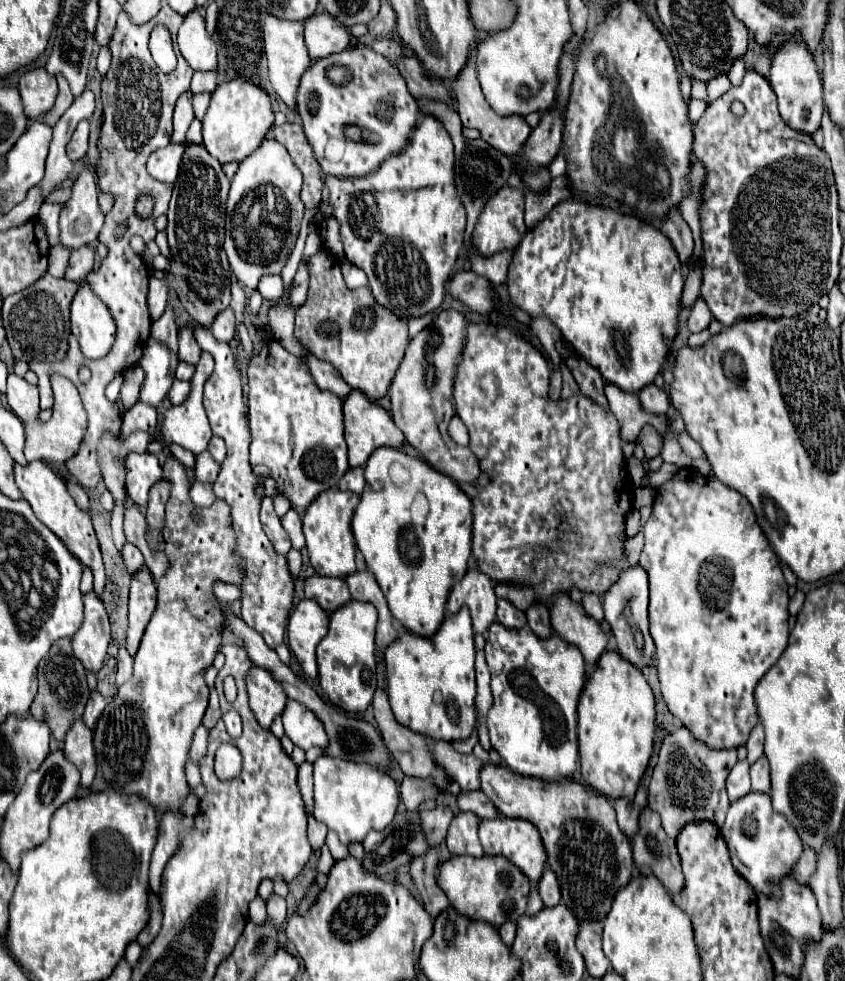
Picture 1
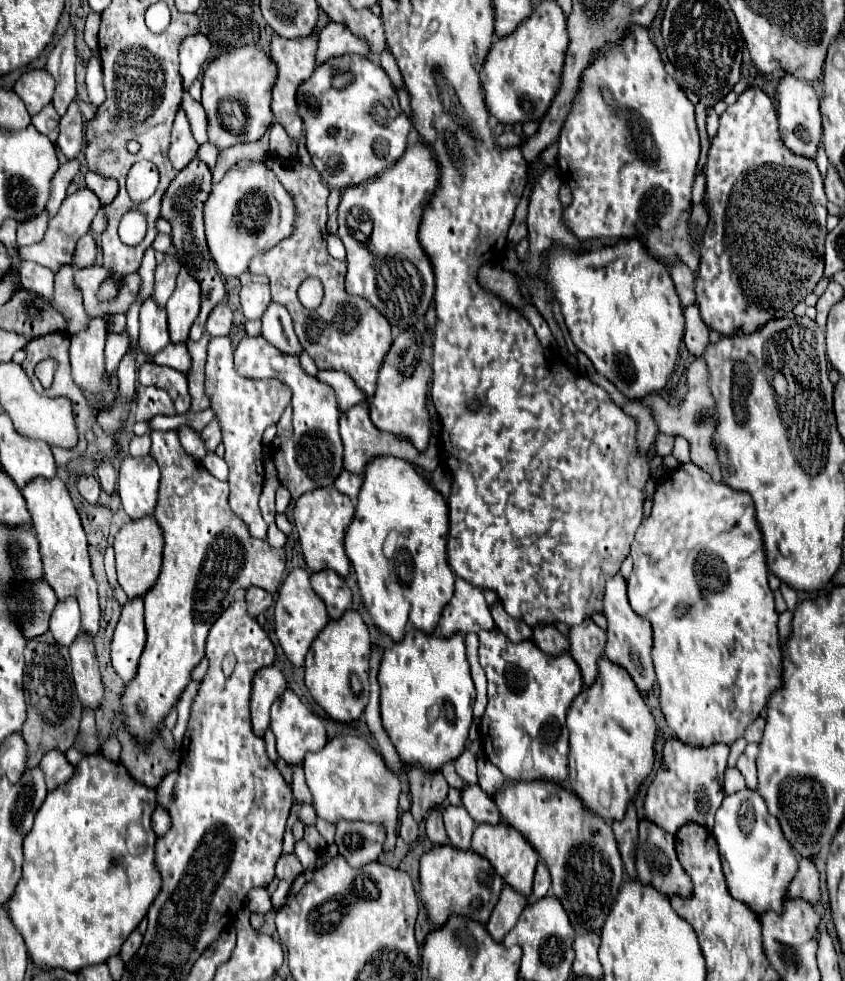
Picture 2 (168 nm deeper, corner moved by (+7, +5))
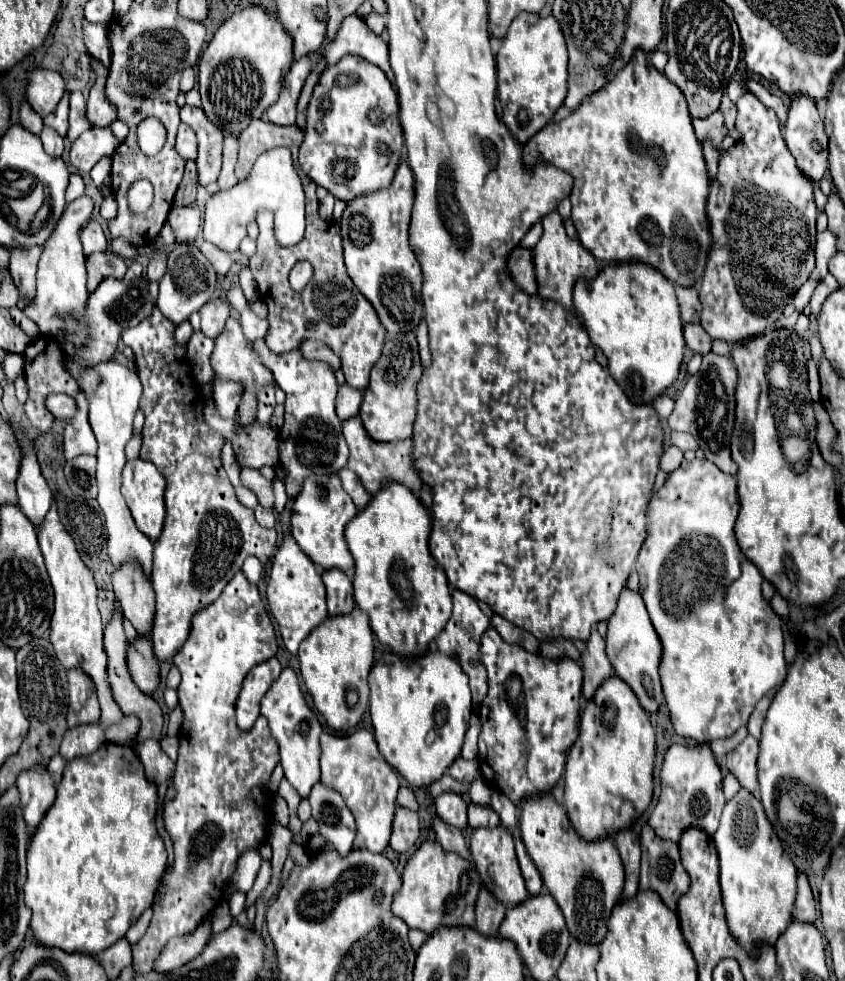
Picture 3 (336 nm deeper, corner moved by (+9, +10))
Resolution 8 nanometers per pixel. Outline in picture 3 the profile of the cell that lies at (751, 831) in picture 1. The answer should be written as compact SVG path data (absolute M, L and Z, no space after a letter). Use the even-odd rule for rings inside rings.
M739 789L733 799L729 799L723 807L719 829L713 835L717 853L719 853L719 865L721 865L721 893L723 893L723 905L727 911L727 925L737 941L751 951L753 943L769 943L773 945L777 937L785 931L785 927L793 919L793 903L795 903L795 879L797 869L789 857L789 853L783 849L783 843L779 841L777 833L773 831L773 825L769 823L765 809L761 801L747 789Z

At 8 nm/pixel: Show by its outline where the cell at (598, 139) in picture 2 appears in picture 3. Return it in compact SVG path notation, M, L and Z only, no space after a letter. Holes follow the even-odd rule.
M643 49L635 51L635 57L631 57L629 63L607 85L603 85L603 89L591 93L567 119L563 119L561 123L545 125L527 143L527 147L525 147L525 161L531 165L539 155L541 155L543 161L563 169L565 173L569 173L573 177L573 191L571 191L573 211L571 211L571 219L575 223L579 241L597 259L609 261L609 263L641 261L641 263L647 263L651 267L655 267L657 271L661 271L673 283L679 283L679 285L685 285L685 287L699 287L699 277L703 275L705 261L707 261L707 249L709 249L709 229L707 229L707 215L705 215L705 201L707 201L707 193L709 193L709 179L707 179L705 159L703 159L701 145L699 145L699 141L695 137L695 131L693 131L693 125L691 125L691 113L689 113L687 101L683 97L683 91L673 81L669 81L661 71L657 71L651 65L649 55L645 55Z

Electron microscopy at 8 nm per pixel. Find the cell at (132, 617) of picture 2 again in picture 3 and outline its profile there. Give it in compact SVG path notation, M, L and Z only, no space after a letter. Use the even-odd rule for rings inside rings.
M137 635L133 641L127 641L127 669L129 669L129 675L131 679L135 681L135 685L151 695L155 689L157 689L157 683L159 683L159 667L155 665L155 657L151 657L151 639L145 635Z

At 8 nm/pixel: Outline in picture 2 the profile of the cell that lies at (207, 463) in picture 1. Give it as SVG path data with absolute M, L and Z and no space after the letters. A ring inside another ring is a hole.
M213 418L213 420L205 426L205 430L201 432L201 438L203 438L203 442L205 442L205 446L207 446L209 452L213 452L213 450L217 448L217 444L221 442L221 426L219 426L217 418Z

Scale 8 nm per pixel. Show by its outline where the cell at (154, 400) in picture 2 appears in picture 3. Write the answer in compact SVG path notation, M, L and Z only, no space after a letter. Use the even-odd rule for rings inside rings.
M153 307L153 313L151 313L147 319L143 319L137 327L125 329L125 331L123 331L123 337L121 337L123 343L129 345L129 347L133 347L133 351L135 351L137 375L139 375L139 379L141 379L141 383L143 383L143 401L141 401L141 405L139 405L139 409L141 409L143 415L145 415L141 457L147 459L147 461L151 461L151 463L155 463L155 467L159 469L159 473L161 473L161 475L165 477L165 481L167 481L167 491L165 491L167 517L165 517L161 535L153 541L155 551L153 551L153 571L151 571L151 581L153 581L153 587L155 587L155 593L157 593L157 611L155 611L155 619L153 619L151 641L153 641L153 653L155 653L155 659L157 659L159 665L165 663L165 661L171 661L171 659L179 653L179 649L185 645L187 637L191 635L193 617L195 617L199 611L203 611L207 605L211 605L211 603L215 603L215 601L219 599L219 595L223 593L225 585L241 571L243 561L245 561L247 557L253 555L253 557L257 557L263 565L267 565L267 563L271 561L271 557L275 555L275 547L277 547L277 533L275 533L273 529L263 529L263 527L257 523L255 513L253 513L249 507L245 507L245 505L237 499L237 493L235 493L235 489L233 489L233 485L231 485L231 481L229 481L229 477L227 477L227 473L225 473L225 469L223 469L223 465L221 465L221 457L219 457L225 439L223 439L221 435L217 435L215 431L211 431L211 429L207 427L205 419L203 419L203 397L197 395L201 389L199 389L199 385L197 385L197 383L193 381L193 377L191 377L191 369L189 369L189 365L187 365L187 359L185 359L185 349L177 347L175 341L173 341L173 331L175 331L175 327L171 327L171 321L167 321L167 319L159 313L159 309Z

